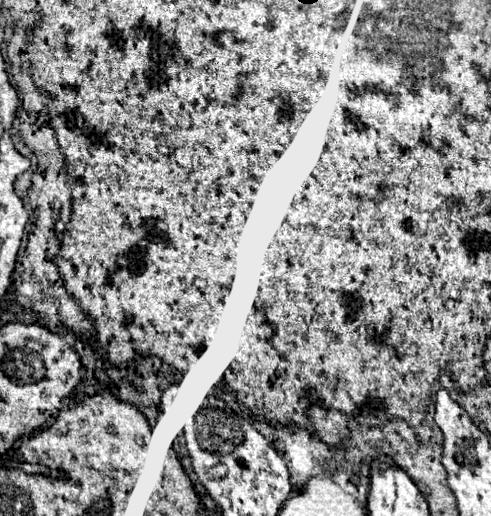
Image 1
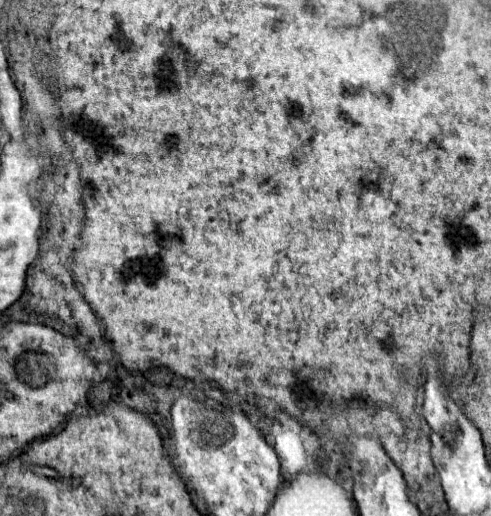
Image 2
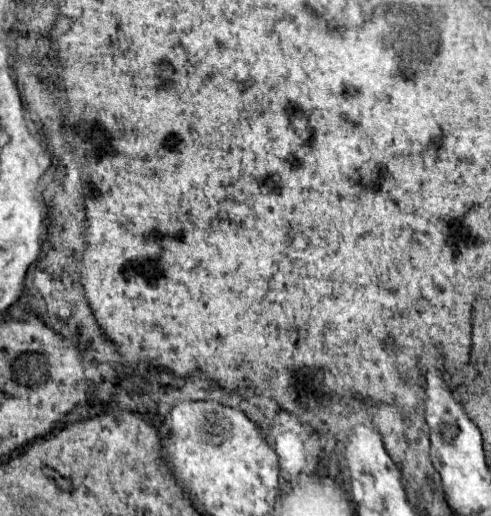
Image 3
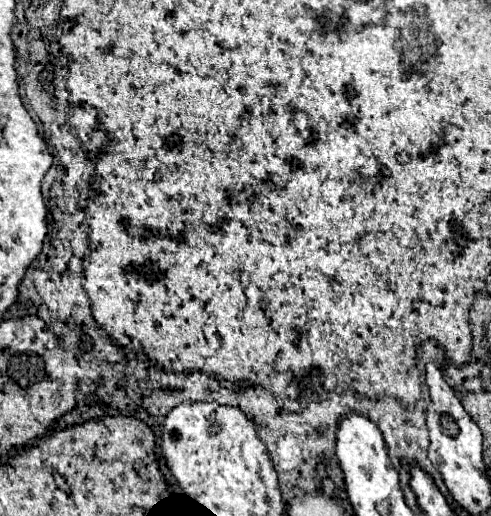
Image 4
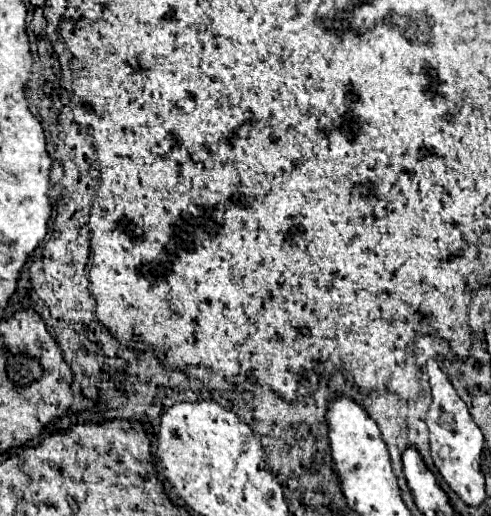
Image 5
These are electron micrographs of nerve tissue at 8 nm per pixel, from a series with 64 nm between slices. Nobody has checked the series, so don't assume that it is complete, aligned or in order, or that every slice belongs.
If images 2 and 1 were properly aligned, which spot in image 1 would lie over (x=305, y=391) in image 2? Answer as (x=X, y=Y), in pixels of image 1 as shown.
(x=313, y=397)

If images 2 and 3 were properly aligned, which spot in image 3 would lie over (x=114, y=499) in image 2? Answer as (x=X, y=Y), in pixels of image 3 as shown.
(x=114, y=499)

